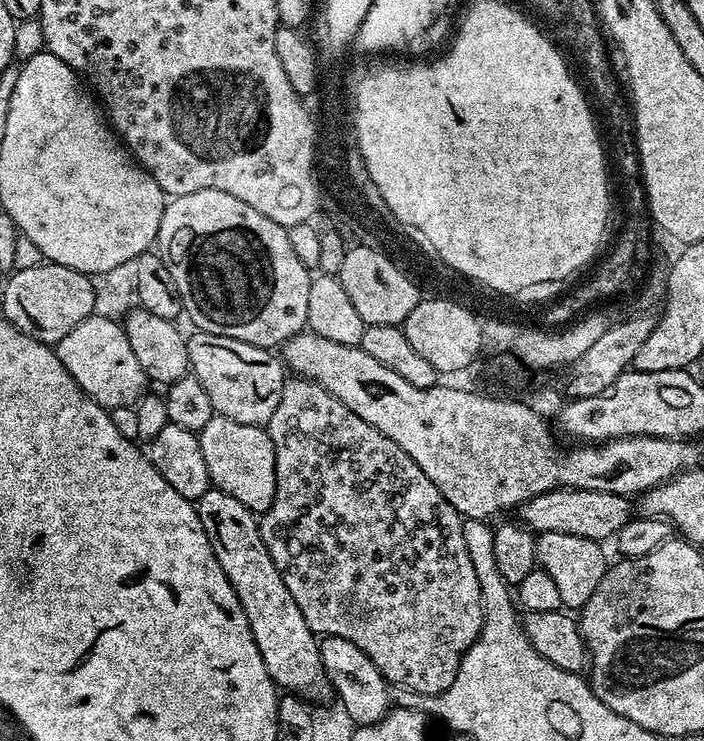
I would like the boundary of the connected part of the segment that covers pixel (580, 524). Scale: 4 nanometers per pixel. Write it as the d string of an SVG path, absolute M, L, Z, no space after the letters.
M555 488L538 494L521 504L519 519L533 532L557 532L558 534L578 534L578 538L590 538L597 542L610 541L622 530L630 519L629 497L610 494L602 490L582 490L581 488Z

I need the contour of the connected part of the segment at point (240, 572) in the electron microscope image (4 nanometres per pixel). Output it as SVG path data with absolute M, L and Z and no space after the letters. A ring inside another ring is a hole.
M215 486L209 487L208 492L195 501L195 505L202 530L206 530L206 538L210 538L214 558L218 558L238 594L238 602L242 602L242 610L246 610L250 630L277 689L309 702L331 697L332 686L320 661L317 633L306 626L306 618L302 618L298 602L290 598L290 590L286 590L286 582L282 582L282 574L278 574L262 542L257 517L246 506L242 506L238 498L230 498L230 494Z

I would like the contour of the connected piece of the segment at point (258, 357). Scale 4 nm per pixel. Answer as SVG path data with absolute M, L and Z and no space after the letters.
M199 330L193 333L187 337L190 372L202 382L202 386L206 386L213 409L234 422L267 425L274 410L278 410L278 398L282 398L286 379L283 359L275 351L259 348L250 342L238 342L238 338Z

